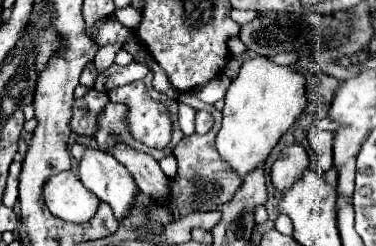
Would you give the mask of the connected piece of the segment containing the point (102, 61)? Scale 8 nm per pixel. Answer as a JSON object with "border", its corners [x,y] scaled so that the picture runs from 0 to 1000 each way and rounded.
{"border":[[[279,187],[279,203],[263,203],[247,260],[258,276],[258,293],[274,293],[285,285],[295,260],[301,260],[301,236],[306,236],[306,211],[316,211],[322,187]]]}

